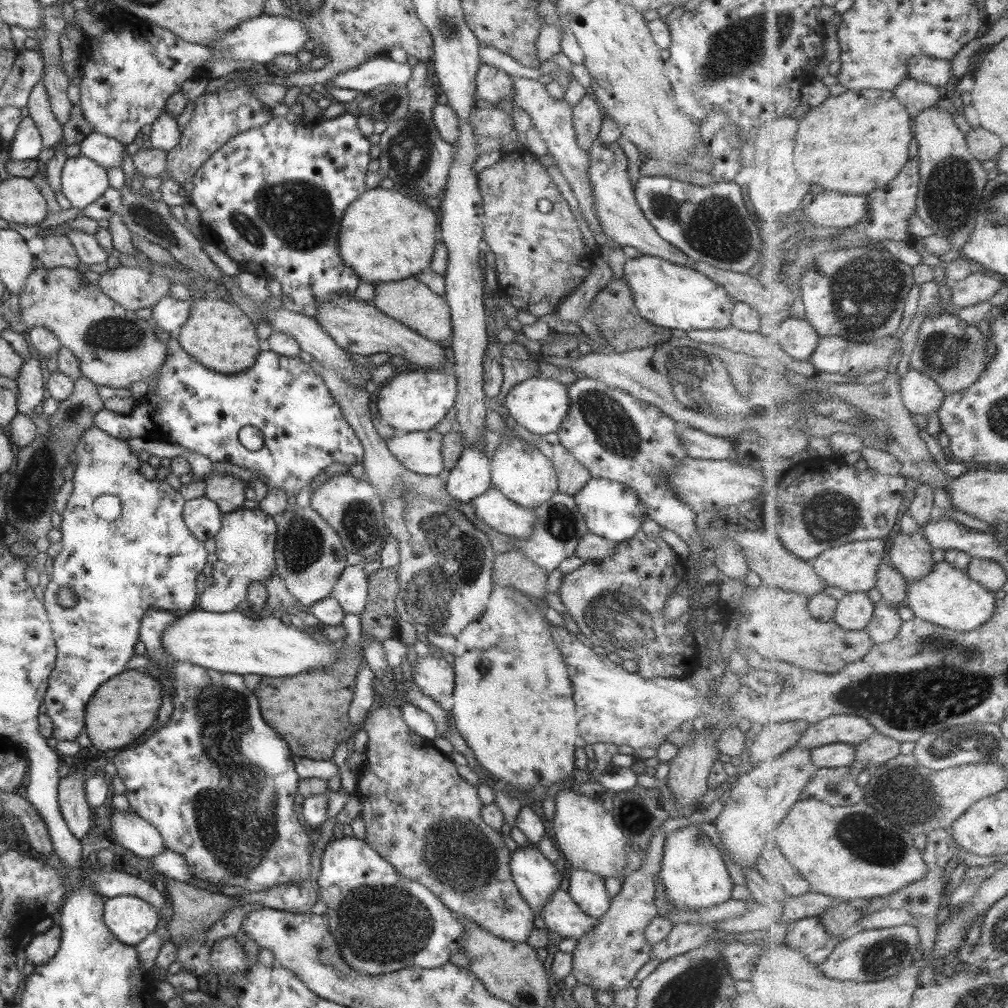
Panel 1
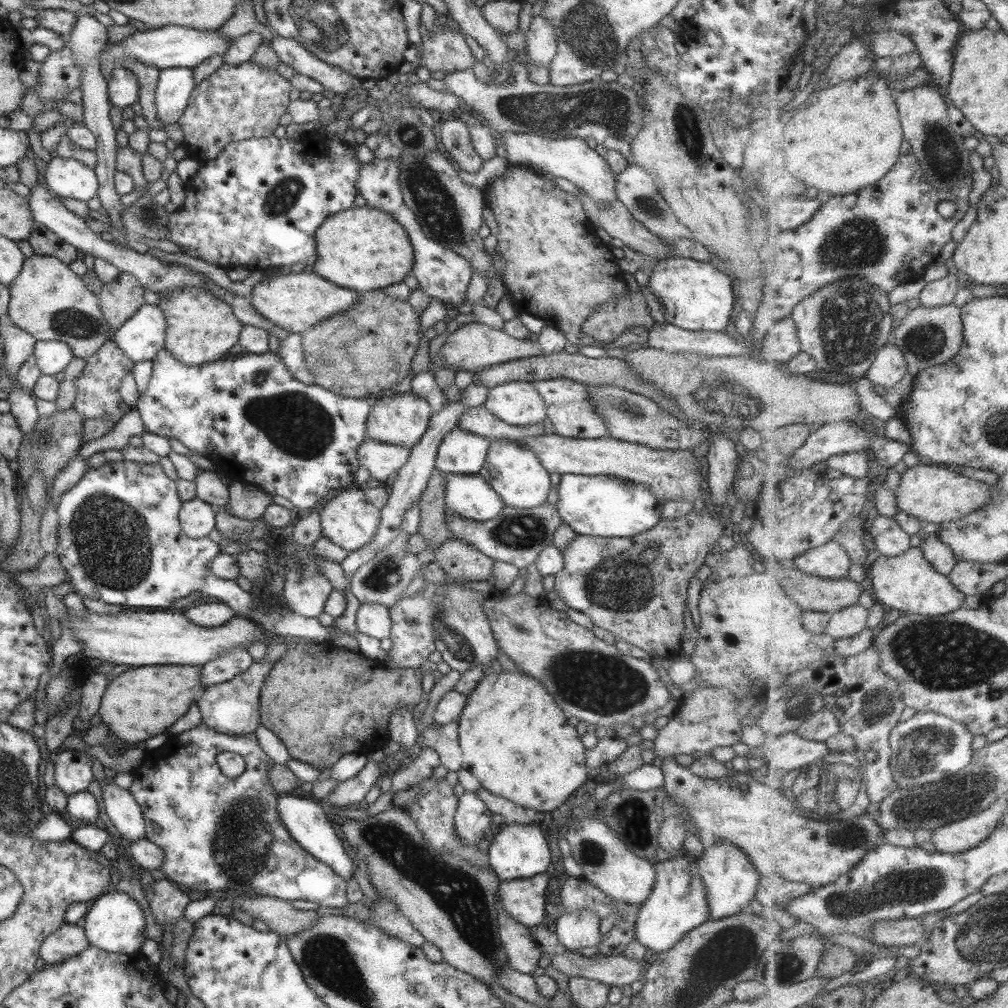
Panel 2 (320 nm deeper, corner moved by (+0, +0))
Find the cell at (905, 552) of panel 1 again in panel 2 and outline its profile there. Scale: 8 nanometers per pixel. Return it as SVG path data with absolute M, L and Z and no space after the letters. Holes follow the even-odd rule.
M877 515L868 529L881 555L901 556L911 548L910 534L901 528L894 517Z

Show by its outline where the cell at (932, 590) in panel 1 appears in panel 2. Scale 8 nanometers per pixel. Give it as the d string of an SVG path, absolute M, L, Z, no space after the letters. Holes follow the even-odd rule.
M911 547L901 556L878 558L867 570L874 599L887 608L913 612L925 616L939 616L961 609L965 593L957 589L949 576L939 573L920 547Z

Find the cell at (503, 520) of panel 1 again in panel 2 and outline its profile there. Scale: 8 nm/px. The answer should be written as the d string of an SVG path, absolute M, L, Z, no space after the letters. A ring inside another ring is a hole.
M444 473L444 506L457 516L482 521L505 507L478 474Z

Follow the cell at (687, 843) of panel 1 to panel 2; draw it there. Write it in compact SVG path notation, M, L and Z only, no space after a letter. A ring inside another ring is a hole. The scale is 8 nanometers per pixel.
M683 853L673 856L668 860L654 863L655 880L653 888L645 902L637 906L634 920L634 940L639 941L646 950L654 952L655 956L660 952L669 950L686 932L699 926L708 920L707 901L705 900L704 888L695 865L695 859Z

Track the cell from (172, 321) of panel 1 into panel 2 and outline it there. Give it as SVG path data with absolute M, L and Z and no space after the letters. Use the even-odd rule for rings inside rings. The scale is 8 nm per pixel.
M143 303L116 328L112 341L131 363L151 361L162 349L165 325L160 308Z

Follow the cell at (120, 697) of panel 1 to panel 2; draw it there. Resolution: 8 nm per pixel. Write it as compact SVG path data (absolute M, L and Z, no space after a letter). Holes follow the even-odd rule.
M153 665L130 667L108 681L98 713L117 738L139 742L163 734L167 726L177 722L187 708L204 691L200 681L201 667L189 665Z

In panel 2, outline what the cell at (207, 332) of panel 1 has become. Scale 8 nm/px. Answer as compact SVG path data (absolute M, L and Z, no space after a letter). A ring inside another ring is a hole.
M173 287L158 295L156 305L166 324L162 348L171 353L174 360L188 366L198 366L227 357L242 327L229 305L201 287Z

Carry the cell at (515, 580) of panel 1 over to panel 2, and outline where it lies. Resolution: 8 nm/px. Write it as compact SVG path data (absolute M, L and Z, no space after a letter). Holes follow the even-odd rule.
M451 538L435 550L435 565L449 579L461 582L484 581L492 574L493 562L472 544Z

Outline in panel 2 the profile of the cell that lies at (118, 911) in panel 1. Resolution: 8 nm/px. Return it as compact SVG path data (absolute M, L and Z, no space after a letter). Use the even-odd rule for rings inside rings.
M115 890L105 892L91 901L80 925L90 946L105 952L113 952L118 956L139 953L139 947L146 939L142 908L128 894Z

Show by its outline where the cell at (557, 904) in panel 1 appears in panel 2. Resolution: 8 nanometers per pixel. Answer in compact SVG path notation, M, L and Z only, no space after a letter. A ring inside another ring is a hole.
M541 873L529 878L500 881L498 902L513 919L526 927L541 924L545 912L545 888L548 875Z

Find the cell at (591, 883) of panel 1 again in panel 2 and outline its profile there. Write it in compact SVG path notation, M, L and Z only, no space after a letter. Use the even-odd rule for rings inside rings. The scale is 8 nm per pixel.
M587 908L564 912L555 920L558 941L568 950L596 946L600 941L599 918Z

